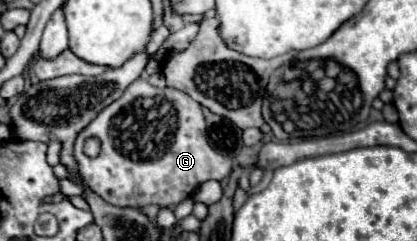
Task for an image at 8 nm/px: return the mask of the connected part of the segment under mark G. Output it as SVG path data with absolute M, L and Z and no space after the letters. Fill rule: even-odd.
M139 77L133 81L123 97L107 105L99 117L87 125L75 139L75 161L79 167L79 173L83 177L83 183L99 193L107 203L119 205L119 207L145 207L145 205L161 205L161 207L173 207L179 201L187 199L203 181L217 179L223 181L233 171L233 161L227 155L217 153L207 143L207 131L205 131L205 117L201 111L201 105L187 97L187 93L179 89L157 89L147 83L145 77ZM95 135L101 139L101 153L95 159L89 159L81 153L81 145L85 137Z

